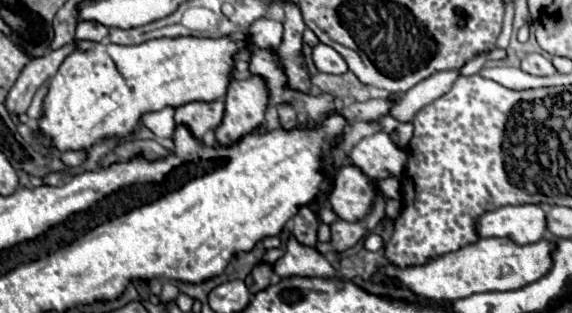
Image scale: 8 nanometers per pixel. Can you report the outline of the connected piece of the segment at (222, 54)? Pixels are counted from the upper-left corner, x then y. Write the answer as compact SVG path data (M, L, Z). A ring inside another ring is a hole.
M232 35L210 37L176 37L176 39L150 39L140 45L102 45L92 41L76 41L76 51L64 59L58 73L50 79L48 93L44 97L44 111L38 119L38 133L48 141L50 149L86 151L102 139L132 135L144 113L164 107L180 107L192 101L216 101L224 99L228 83L234 79L234 55L250 45L250 35L236 39Z

